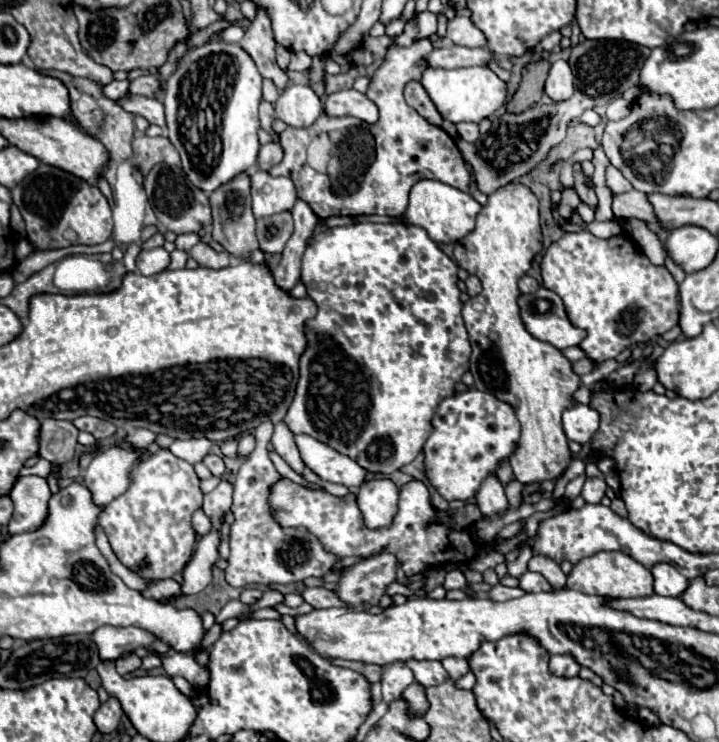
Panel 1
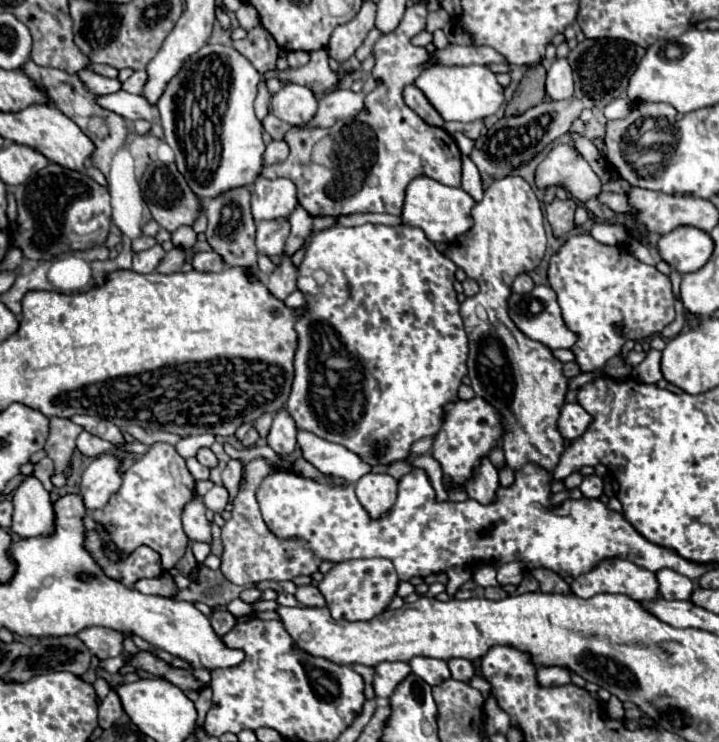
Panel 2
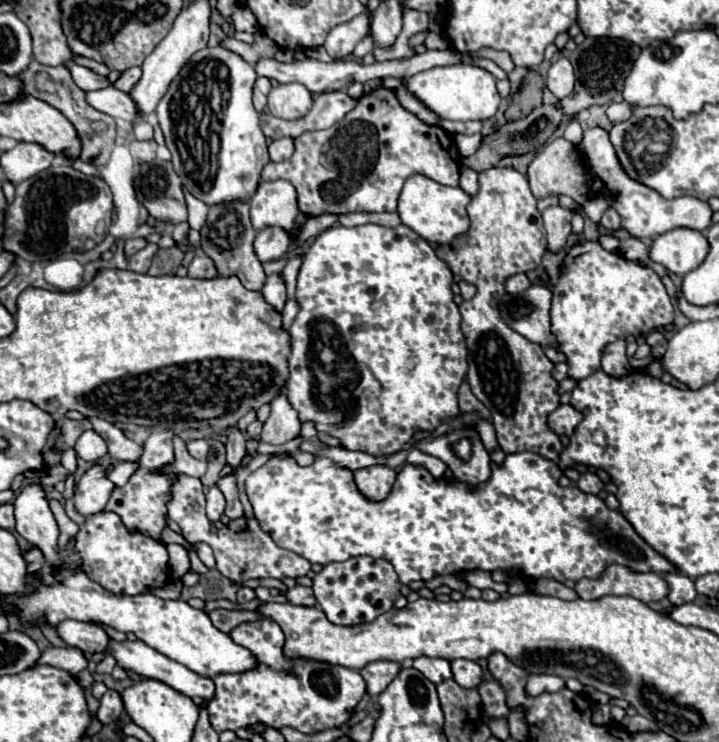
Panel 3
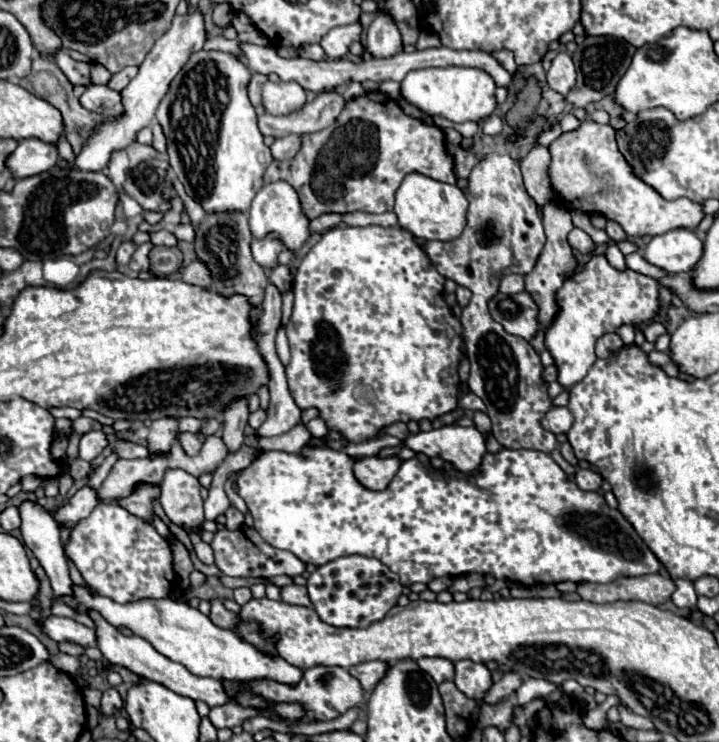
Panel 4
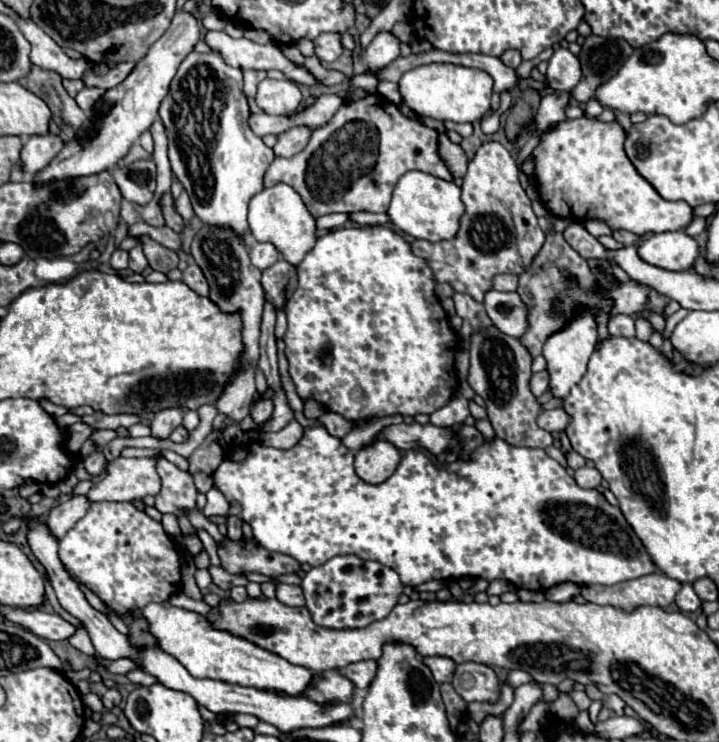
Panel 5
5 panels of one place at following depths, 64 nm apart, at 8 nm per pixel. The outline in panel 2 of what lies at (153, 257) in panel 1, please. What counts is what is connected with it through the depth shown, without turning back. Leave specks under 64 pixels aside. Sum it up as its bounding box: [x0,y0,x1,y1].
[132,244,164,274]

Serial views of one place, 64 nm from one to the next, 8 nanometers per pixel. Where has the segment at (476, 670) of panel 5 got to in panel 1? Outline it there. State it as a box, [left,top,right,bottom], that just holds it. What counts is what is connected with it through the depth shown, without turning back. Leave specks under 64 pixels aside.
[442,658,470,680]

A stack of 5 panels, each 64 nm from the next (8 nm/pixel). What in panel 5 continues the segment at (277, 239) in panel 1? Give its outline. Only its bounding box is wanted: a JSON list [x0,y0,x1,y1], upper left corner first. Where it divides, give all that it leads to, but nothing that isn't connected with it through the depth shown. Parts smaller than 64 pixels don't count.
[250,242,278,270]

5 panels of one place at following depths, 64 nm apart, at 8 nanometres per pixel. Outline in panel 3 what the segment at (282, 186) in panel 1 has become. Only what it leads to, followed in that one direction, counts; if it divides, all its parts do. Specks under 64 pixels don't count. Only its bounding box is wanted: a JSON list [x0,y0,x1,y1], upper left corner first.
[250,180,298,238]

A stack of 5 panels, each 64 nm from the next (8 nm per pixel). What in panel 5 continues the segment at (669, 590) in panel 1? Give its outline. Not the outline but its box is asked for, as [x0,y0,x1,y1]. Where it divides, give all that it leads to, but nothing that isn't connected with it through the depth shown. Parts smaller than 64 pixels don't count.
[676,584,702,612]

